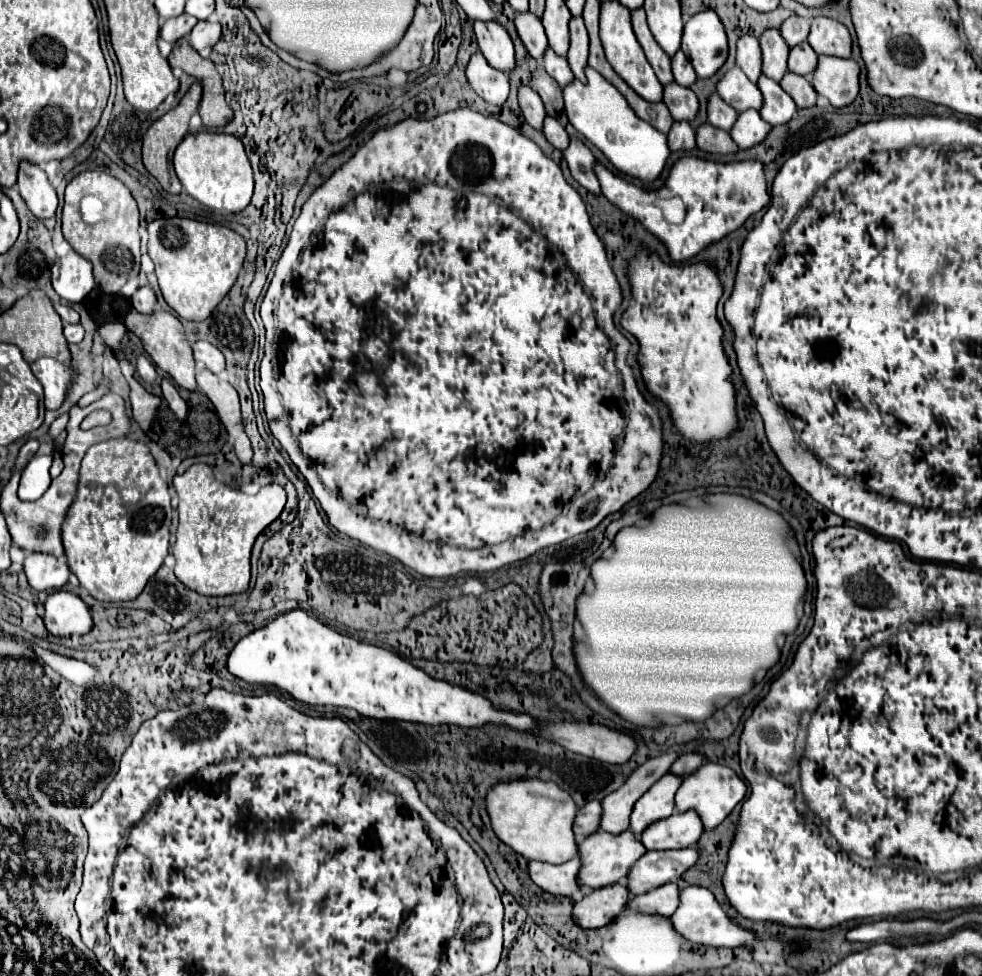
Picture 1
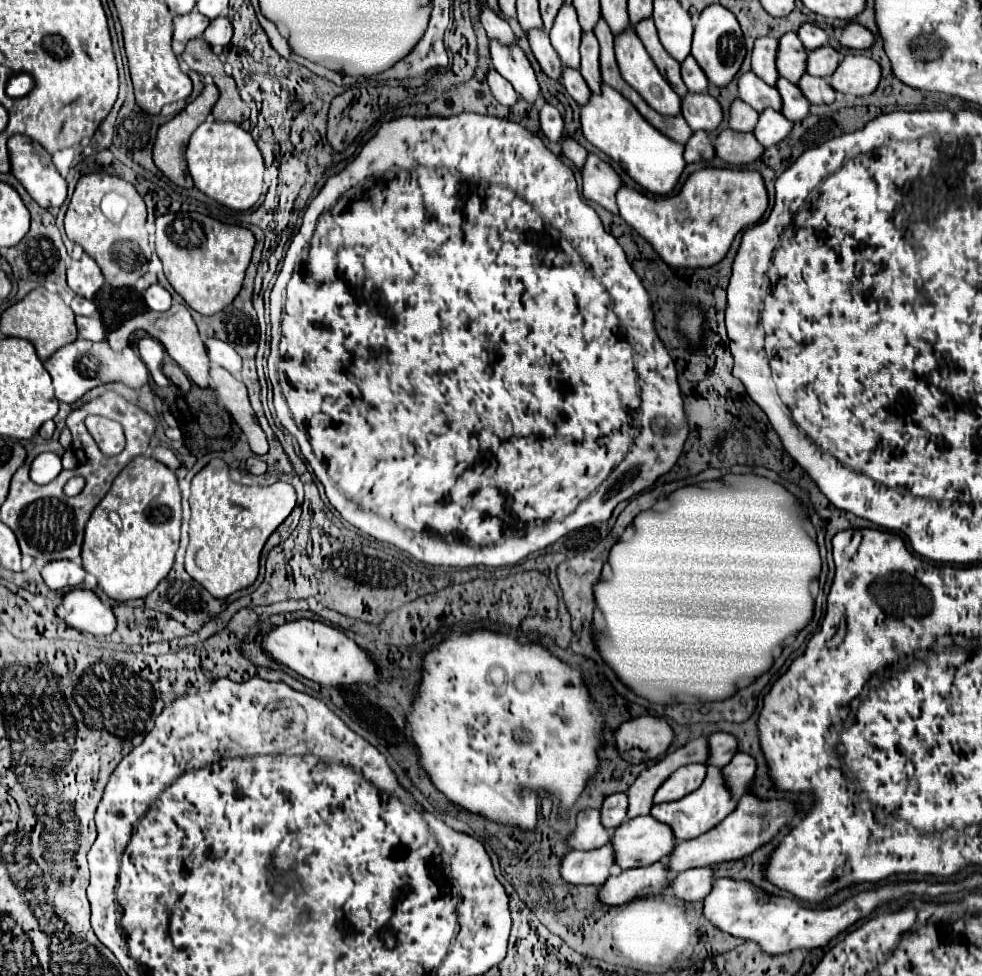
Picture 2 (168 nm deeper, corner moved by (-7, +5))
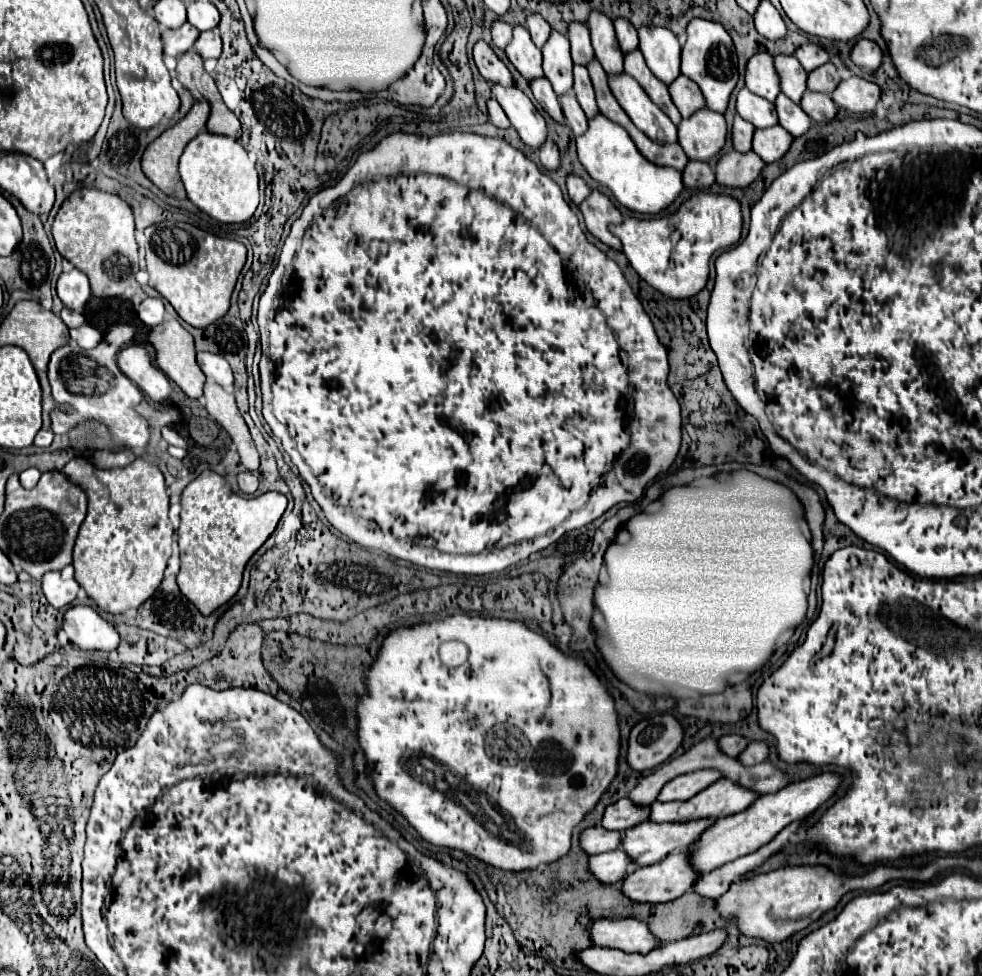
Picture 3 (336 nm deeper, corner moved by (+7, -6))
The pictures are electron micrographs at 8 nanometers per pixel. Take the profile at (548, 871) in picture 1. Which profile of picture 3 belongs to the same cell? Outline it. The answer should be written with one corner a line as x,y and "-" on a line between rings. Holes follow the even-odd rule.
618,848
614,852
604,852
604,854
598,854
598,856
590,856
588,858
588,868
590,868
590,874
594,876
594,880
598,880
602,884
616,886
628,874
628,870
632,868
632,862

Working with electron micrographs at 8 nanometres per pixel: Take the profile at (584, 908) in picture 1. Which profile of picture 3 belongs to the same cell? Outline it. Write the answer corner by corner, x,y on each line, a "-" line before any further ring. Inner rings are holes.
676,852
652,866
630,872
630,876
622,880
622,894
634,902
670,902
690,890
696,876
698,874
688,864
688,854

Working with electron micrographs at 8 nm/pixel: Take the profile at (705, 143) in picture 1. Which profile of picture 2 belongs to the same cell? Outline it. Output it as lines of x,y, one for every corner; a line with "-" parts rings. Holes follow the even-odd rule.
726,129
716,139
716,155
730,165
748,165
762,157
764,147
752,133
736,133

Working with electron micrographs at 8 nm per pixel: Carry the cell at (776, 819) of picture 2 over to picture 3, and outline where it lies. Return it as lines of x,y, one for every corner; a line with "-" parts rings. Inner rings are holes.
824,772
814,778
808,778
808,780
802,780
796,784
788,784
786,788
778,790
776,794
760,796
746,810
716,820
708,828
708,832
702,832
702,836
696,840
696,844
690,846
690,848
694,848
694,870
698,874
712,872
714,868
720,868
726,862
732,862
740,856
756,852
758,848
768,844
782,828
786,828
788,824
792,824
796,820
804,820
818,806
822,806
836,792
838,786
840,786
840,776

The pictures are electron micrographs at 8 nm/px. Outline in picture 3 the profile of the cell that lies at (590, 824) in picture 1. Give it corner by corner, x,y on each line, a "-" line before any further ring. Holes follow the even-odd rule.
620,798
618,802
606,806
604,816
602,816
602,826
606,830
628,830
636,826
642,820
648,820
648,810
650,808
638,808
634,806
628,798

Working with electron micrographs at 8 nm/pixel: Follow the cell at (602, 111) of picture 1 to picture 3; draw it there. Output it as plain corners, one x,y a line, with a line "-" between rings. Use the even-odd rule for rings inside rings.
600,112
588,120
588,132
576,138
576,150
578,160
586,172
606,186
628,210
640,214
658,214
674,202
684,186
680,172
674,172
674,168
658,168
658,164
650,164
650,160
646,160
638,148
634,148
628,132
618,128
618,124
612,124
612,120
606,120
606,116

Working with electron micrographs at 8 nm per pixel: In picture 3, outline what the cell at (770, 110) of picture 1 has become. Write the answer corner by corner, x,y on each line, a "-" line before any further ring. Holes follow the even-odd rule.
778,94
774,104
778,112
778,124
786,128
792,136
802,136
810,128
810,116
798,104
794,104
788,96

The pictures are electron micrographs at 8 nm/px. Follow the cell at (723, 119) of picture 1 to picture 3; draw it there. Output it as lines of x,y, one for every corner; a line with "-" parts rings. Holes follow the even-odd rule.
734,116
734,124
732,124
732,144
738,152
748,152
750,144
752,144
752,134
754,134
754,126
746,120
742,120
740,116

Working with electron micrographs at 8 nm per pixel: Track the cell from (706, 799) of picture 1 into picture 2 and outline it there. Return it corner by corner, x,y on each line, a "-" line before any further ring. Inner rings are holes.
736,753
736,757
722,769
724,777
728,781
728,787
732,789
734,797
740,799
744,795
744,785
754,777
756,773
756,759
748,753

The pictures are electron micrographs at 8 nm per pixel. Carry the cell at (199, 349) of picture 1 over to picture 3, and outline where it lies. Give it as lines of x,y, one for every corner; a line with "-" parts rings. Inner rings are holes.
198,352
198,364
206,378
212,378
216,384
226,388
228,392
232,390
232,382
234,382
232,370
230,370
230,364
222,356
212,354
212,352

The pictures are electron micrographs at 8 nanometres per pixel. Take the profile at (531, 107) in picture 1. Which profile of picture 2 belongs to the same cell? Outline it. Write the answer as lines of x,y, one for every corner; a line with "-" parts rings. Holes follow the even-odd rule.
544,103
542,109
540,109
540,127
544,131
544,135
554,141
554,143
560,143
562,141
562,135
564,135
564,121
558,113
556,107

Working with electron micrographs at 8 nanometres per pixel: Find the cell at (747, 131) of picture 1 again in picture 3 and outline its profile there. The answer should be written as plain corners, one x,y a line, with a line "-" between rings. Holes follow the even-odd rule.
772,126
772,128
764,128
764,130
756,130
754,132
754,140
752,140
752,150
766,162
776,162
780,160
786,150
790,148
790,142
794,138
790,136
790,132
786,132
782,126

